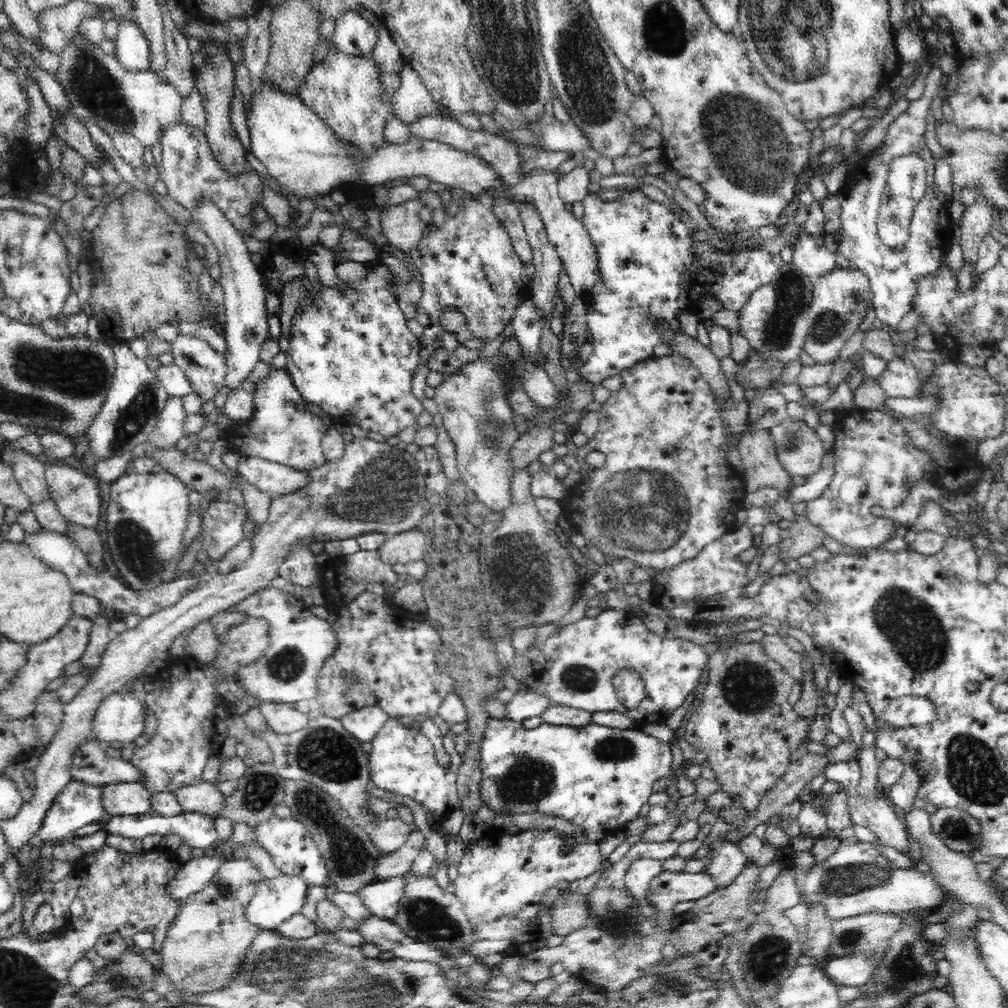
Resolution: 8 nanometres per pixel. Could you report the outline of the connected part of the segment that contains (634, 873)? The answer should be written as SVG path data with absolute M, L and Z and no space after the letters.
M652 857L630 862L625 873L625 885L632 897L636 898L640 904L648 903L650 884L660 872L663 872L661 862L660 859Z

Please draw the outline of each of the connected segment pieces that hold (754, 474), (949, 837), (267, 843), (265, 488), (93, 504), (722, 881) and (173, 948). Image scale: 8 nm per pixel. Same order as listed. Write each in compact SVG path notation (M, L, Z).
M748 425L737 446L746 469L742 474L746 493L764 487L776 488L778 491L790 490L791 477L781 467L768 429L754 429Z
M939 808L930 816L931 830L950 850L970 855L980 840L980 823L958 808Z
M272 816L267 822L256 826L254 834L256 834L256 840L262 844L262 848L270 854L270 858L274 860L274 865L280 869L282 875L300 876L309 886L328 884L329 871L326 860L303 822L298 822L294 817L280 819Z
M250 456L236 460L236 476L240 476L244 484L254 485L270 496L300 489L308 480L308 472Z
M46 458L45 461L45 480L49 485L49 496L58 507L58 510L67 518L68 521L80 524L82 527L100 528L104 524L104 508L108 506L108 500L100 495L104 485L99 484L95 476L88 476L84 472L72 468L69 465L55 464L56 459Z
M725 835L716 840L711 848L714 851L714 858L712 864L709 864L708 873L713 877L716 891L724 891L731 887L748 861L737 844L727 842L728 840Z
M227 860L220 865L217 874L212 876L211 882L200 892L192 894L178 908L172 924L165 933L161 956L163 959L161 974L164 974L175 989L184 992L206 993L209 990L220 989L231 979L249 946L253 944L260 930L256 926L245 922L244 910L248 902L256 893L258 884L263 880L260 870L250 860Z

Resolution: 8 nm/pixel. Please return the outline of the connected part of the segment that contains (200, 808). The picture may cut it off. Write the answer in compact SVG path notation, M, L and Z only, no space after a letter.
M199 782L198 784L184 785L175 790L174 795L186 812L196 812L212 819L219 817L225 808L227 795L218 789L218 783Z

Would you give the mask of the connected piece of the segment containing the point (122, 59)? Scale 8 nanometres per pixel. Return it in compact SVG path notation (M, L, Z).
M119 21L115 38L116 59L126 71L136 73L150 68L150 45L136 21Z

